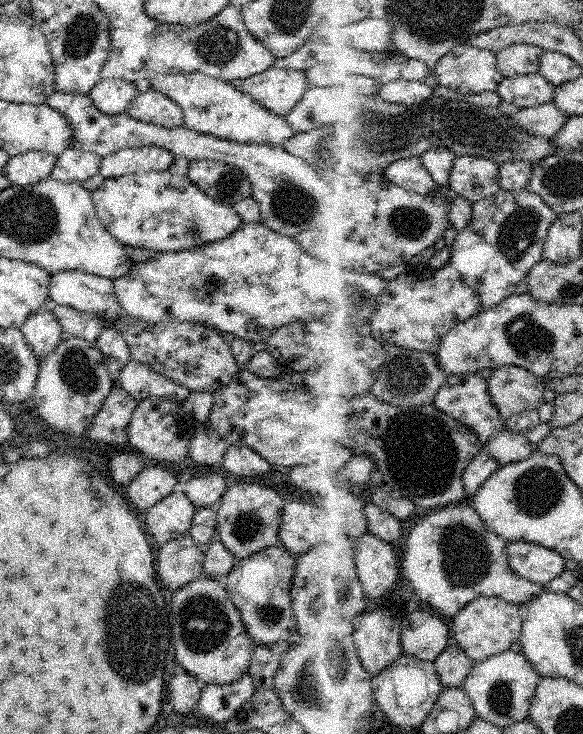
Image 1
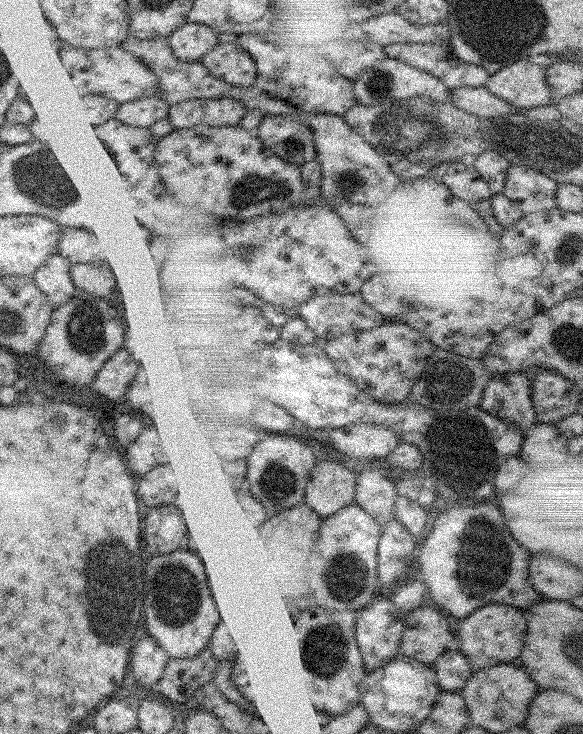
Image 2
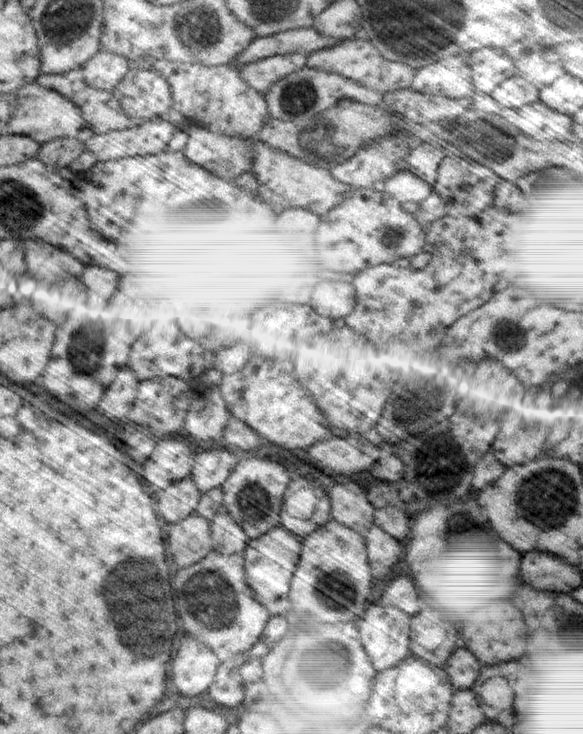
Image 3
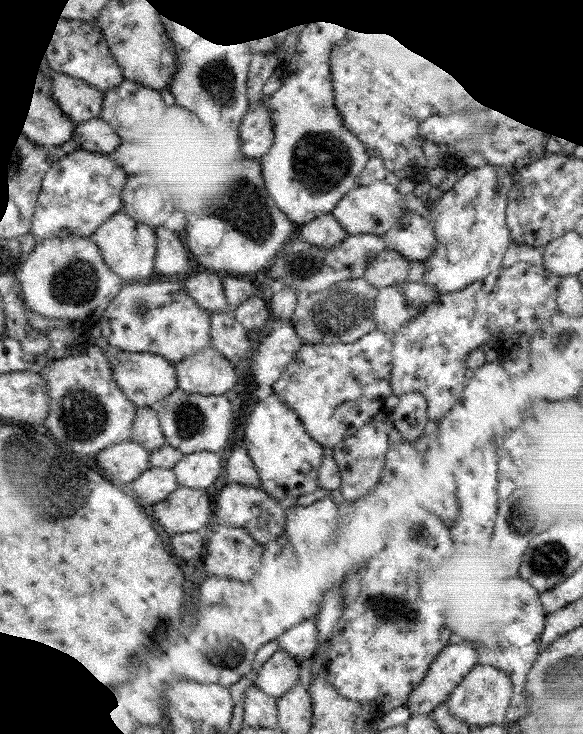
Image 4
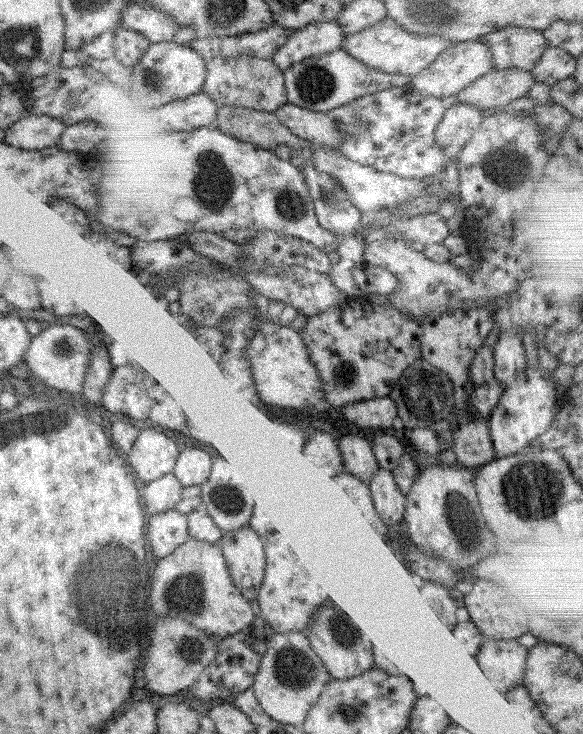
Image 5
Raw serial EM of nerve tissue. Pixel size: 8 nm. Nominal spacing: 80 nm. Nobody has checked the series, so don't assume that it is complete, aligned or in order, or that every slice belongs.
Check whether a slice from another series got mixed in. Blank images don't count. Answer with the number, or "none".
none

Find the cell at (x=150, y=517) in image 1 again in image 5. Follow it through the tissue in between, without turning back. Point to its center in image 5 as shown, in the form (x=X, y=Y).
(x=163, y=494)

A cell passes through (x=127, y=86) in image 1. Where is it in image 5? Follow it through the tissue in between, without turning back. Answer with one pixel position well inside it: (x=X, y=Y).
(x=129, y=46)

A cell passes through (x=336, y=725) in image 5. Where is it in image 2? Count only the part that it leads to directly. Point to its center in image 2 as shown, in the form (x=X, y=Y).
(x=397, y=697)

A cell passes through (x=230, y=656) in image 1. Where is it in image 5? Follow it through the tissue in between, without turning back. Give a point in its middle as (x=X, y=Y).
(x=196, y=583)

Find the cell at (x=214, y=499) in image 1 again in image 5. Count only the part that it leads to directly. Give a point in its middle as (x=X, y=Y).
(x=191, y=467)

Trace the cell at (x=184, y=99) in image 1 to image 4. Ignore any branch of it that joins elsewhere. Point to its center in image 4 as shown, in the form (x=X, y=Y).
(x=508, y=641)

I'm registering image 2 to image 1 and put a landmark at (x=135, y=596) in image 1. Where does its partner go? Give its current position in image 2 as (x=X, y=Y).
(x=118, y=565)

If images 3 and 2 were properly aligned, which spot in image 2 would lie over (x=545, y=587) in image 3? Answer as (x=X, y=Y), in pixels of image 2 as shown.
(x=551, y=590)

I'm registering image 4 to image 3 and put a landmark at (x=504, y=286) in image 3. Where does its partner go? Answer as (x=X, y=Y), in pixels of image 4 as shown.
(x=496, y=271)

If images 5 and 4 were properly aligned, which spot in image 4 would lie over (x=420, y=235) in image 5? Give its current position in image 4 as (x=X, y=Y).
(x=480, y=387)

